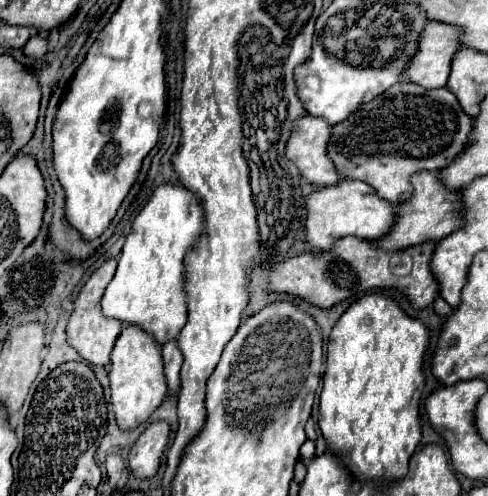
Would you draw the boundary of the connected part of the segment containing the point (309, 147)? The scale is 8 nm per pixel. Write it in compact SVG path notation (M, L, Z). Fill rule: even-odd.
M300 117L292 125L292 133L284 147L284 157L288 157L300 171L300 175L314 187L334 185L340 181L332 161L328 161L328 133L332 125L318 117Z

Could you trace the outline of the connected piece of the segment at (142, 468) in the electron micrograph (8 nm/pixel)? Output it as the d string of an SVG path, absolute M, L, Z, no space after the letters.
M162 421L148 425L148 429L138 437L128 455L128 467L138 479L148 479L156 475L156 471L160 469L162 455L168 447L168 437L170 427Z

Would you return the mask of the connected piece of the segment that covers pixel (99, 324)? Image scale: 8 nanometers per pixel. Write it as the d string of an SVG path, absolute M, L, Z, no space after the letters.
M108 259L100 269L96 269L96 273L88 279L88 283L78 293L78 297L74 301L74 311L72 311L68 327L66 327L70 347L74 347L82 355L82 359L86 359L88 363L92 363L96 367L106 367L110 363L110 351L122 329L120 321L108 321L100 309L102 293L104 293L106 285L110 283L110 279L114 277L114 273L116 273L116 259Z

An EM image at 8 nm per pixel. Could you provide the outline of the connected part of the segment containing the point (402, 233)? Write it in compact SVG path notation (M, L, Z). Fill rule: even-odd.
M428 171L414 173L410 177L410 183L412 183L412 197L398 205L396 223L392 225L388 235L384 235L376 241L370 241L370 245L374 245L376 249L400 251L400 249L408 249L412 245L420 245L424 241L440 241L462 225L460 195L456 191L448 191L438 181L436 173L428 173Z

